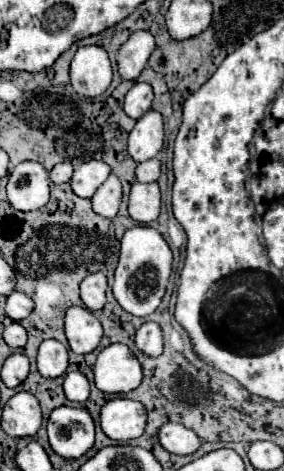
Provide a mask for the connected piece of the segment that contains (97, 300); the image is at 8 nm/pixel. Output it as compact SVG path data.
M94 272L80 282L80 298L88 310L100 310L106 304L106 288L104 272Z

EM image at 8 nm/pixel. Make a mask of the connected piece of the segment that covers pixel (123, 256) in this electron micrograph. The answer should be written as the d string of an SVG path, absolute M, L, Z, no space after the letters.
M152 226L128 228L120 240L120 258L114 272L112 294L116 302L134 316L152 314L166 292L166 284L172 272L172 250L162 234Z

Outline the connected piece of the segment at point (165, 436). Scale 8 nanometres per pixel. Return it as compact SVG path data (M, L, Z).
M176 422L162 424L158 430L158 440L172 454L192 454L202 444L190 428Z

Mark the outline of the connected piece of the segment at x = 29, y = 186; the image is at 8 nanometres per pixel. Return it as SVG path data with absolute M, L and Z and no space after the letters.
M20 162L8 176L8 200L16 210L42 208L50 198L48 172L40 162Z

